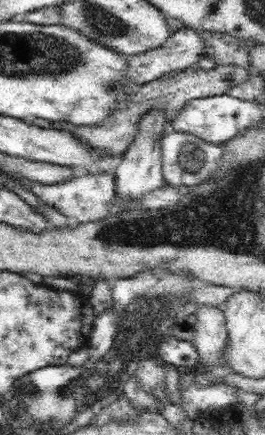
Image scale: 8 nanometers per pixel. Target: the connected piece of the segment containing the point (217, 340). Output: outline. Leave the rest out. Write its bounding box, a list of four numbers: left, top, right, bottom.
[189,304,226,372]

